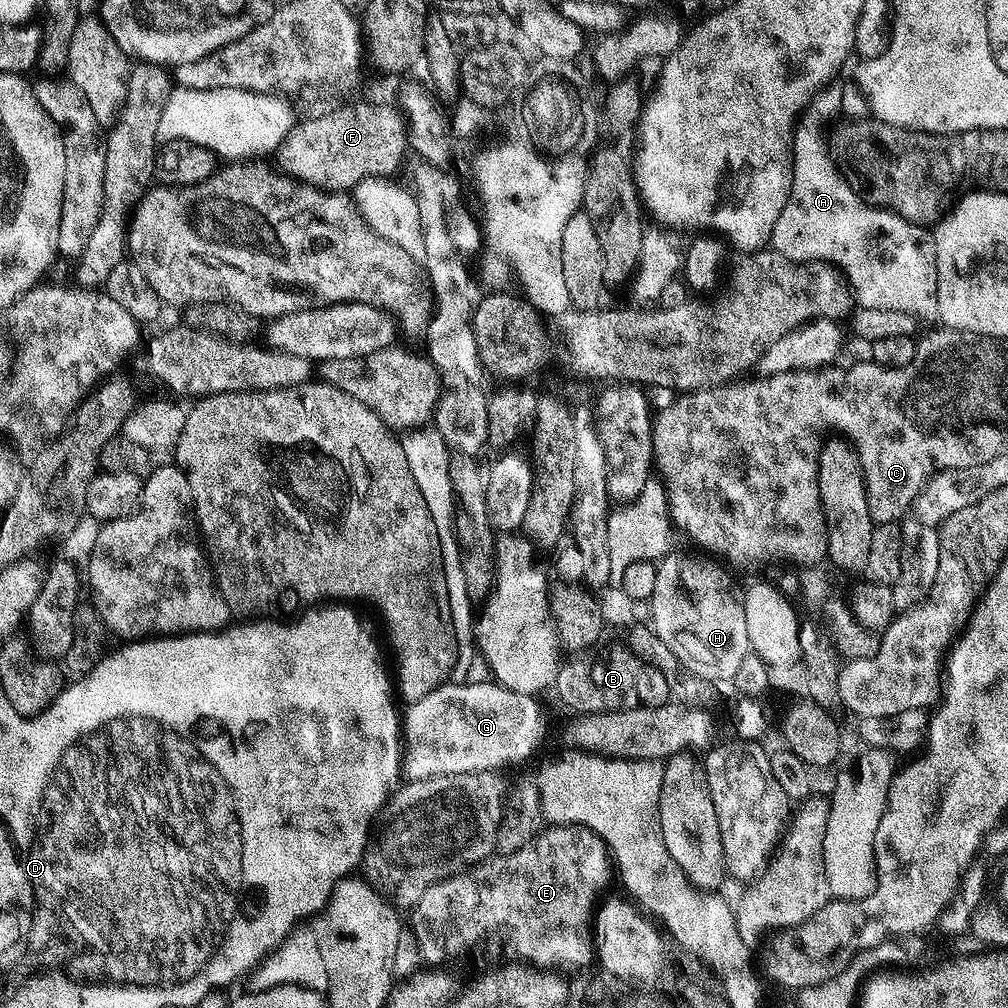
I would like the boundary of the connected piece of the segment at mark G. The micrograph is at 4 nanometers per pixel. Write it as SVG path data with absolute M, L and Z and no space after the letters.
M445 682L439 688L434 689L426 698L413 700L407 705L402 714L402 772L409 781L425 780L426 778L442 778L450 774L470 774L471 772L496 772L500 768L508 768L511 764L522 764L530 756L534 755L540 748L540 743L544 740L544 735L548 732L548 716L544 713L544 708L539 704L536 696L518 694L514 690L504 688L495 682L488 684L452 684Z

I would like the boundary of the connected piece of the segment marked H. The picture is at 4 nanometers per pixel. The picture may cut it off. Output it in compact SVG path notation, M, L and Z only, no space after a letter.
M672 550L656 564L658 579L650 601L650 627L674 650L686 671L711 682L731 681L738 676L738 666L750 651L743 599L719 559L692 552Z

